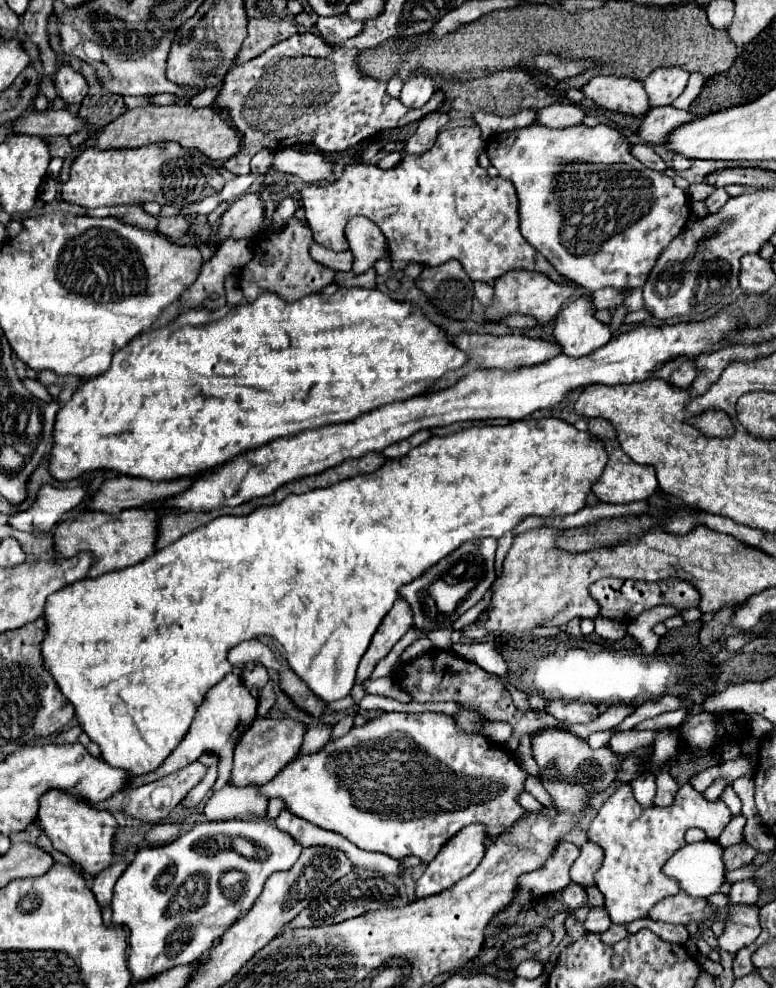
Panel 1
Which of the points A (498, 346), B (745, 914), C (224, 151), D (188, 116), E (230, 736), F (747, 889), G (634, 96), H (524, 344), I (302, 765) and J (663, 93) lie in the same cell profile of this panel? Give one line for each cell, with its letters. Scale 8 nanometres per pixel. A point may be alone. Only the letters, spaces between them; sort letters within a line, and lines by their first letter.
A H
B
C D
E
F
G
I
J

